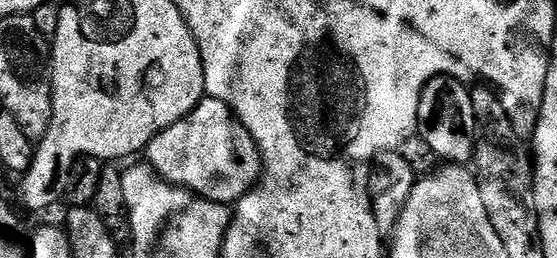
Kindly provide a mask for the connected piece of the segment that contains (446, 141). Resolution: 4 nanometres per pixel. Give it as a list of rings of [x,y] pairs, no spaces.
[[[436,77],[422,91],[418,103],[418,123],[416,124],[419,140],[428,144],[432,153],[441,157],[441,162],[451,163],[461,167],[467,166],[473,160],[478,144],[478,126],[476,124],[476,112],[469,86],[463,81],[455,81],[453,77]]]

